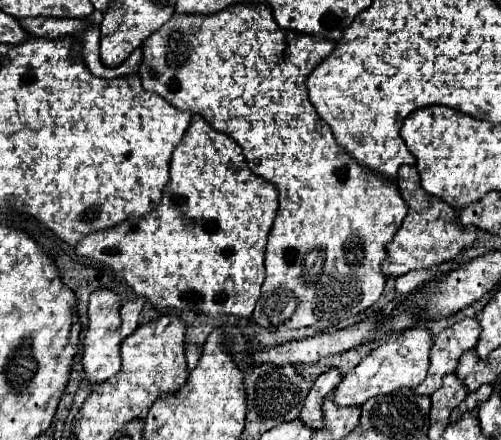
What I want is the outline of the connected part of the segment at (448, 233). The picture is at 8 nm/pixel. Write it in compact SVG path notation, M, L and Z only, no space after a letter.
M404 165L398 171L398 187L402 191L402 197L408 205L408 215L404 217L400 229L392 237L390 243L386 243L388 257L382 263L382 273L386 277L400 277L412 269L428 269L432 265L440 265L444 261L456 259L466 247L470 247L476 239L476 227L474 225L462 225L456 211L444 203L442 199L428 195L420 185L420 175L414 165Z

